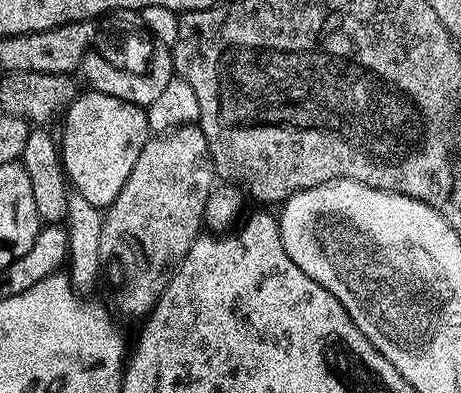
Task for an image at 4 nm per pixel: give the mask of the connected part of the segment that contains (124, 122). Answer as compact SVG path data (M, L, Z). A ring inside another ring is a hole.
M87 90L67 109L64 122L60 152L69 186L99 209L110 207L120 197L120 189L124 189L140 149L151 138L145 110L105 93Z

